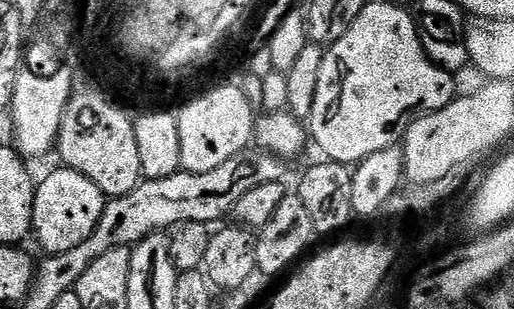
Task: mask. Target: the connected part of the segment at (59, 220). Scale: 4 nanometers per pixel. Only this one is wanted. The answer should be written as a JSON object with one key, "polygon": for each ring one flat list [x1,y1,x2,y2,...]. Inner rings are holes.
{"polygon":[[62,166,60,170,51,172,42,183,40,180,33,193,32,234,35,239,37,235,37,243,45,250,46,256,67,253,67,249,75,249,75,245,87,241,87,237,91,237,91,233,95,233,95,229,99,225,99,217,103,217,103,209,107,202,107,196,101,192,99,185,95,185,95,181,83,177,83,173,73,171,66,166]]}

